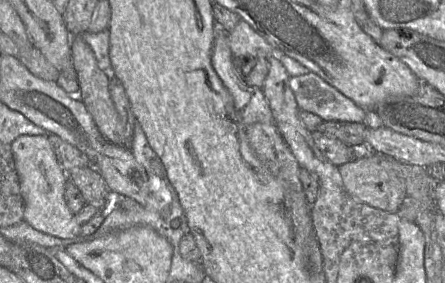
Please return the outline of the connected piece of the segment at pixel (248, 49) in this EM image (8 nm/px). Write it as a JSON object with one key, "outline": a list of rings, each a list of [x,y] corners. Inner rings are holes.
{"outline":[[[242,19],[236,24],[233,30],[226,33],[226,36],[234,58],[268,58],[276,54],[274,48]]]}

